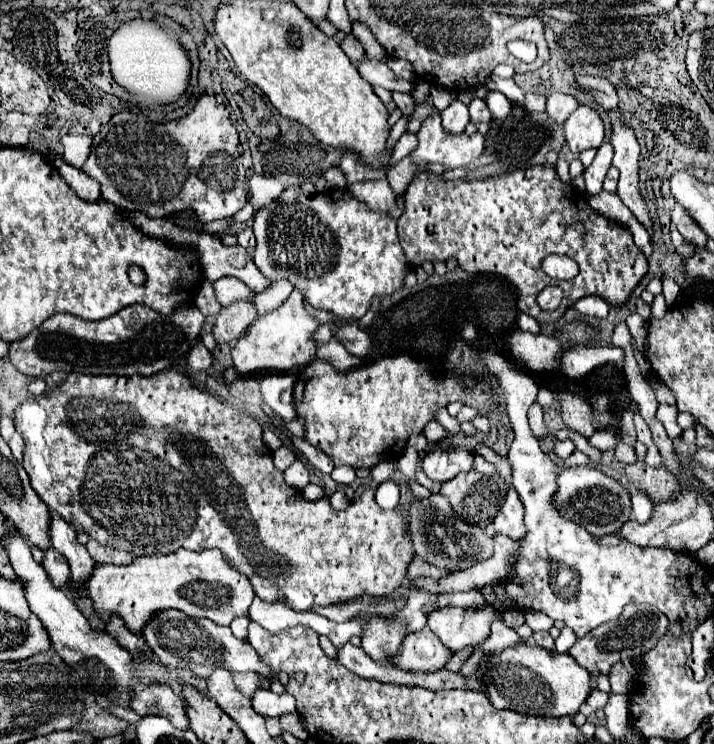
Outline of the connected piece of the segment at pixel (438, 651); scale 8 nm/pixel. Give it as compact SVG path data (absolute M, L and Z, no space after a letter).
M422 628L420 632L406 636L402 642L402 652L398 652L388 666L396 666L404 672L434 672L444 670L452 656L454 652L448 650L438 636L430 632L430 628Z

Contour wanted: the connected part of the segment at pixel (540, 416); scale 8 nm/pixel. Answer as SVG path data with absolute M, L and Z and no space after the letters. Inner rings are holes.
M534 402L534 406L530 408L528 422L530 422L530 428L538 440L544 440L548 436L548 428L544 424L544 412L542 412L542 406L538 402Z

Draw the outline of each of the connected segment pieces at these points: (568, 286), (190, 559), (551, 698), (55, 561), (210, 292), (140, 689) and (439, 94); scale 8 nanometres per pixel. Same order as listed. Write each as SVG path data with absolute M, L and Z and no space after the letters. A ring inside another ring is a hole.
M548 164L512 172L510 176L500 174L496 178L486 178L486 180L444 182L440 178L434 178L428 172L422 172L418 178L410 182L404 194L404 202L406 202L406 210L398 218L398 236L404 248L404 254L412 266L420 266L432 260L446 262L450 258L456 258L460 268L466 272L500 274L518 288L518 294L520 294L518 308L524 314L536 318L538 322L556 322L566 312L568 306L572 306L578 298L590 296L590 294L598 294L606 298L610 304L622 304L648 270L646 256L632 242L632 234L624 226L594 212L586 200L586 192L574 186L562 184L554 168ZM550 254L572 258L580 268L578 276L572 278L570 282L548 278L542 272L540 262ZM544 286L558 286L564 290L562 304L552 312L542 310L536 302L536 296Z
M176 550L166 556L142 556L134 558L128 566L98 564L88 582L88 594L104 622L108 622L110 614L118 614L134 634L140 634L150 616L164 608L208 618L218 626L230 626L236 616L248 616L248 608L254 600L250 580L238 574L218 550Z
M518 644L496 652L486 664L484 684L486 696L498 710L508 708L534 716L574 716L592 692L590 672L574 662L568 652L560 654L534 644Z
M50 548L50 552L44 554L42 566L48 572L54 588L66 588L68 578L70 578L70 568L68 568L68 562L62 554L58 554L54 548Z
M204 282L204 284L202 284L202 288L200 288L194 304L196 304L206 316L214 316L214 314L218 314L218 310L222 308L222 306L218 304L216 296L214 296L214 288L212 288L210 282Z
M134 680L134 688L130 692L130 710L140 716L158 714L168 718L174 728L188 728L184 702L168 684L142 684L142 680Z
M434 86L434 92L430 96L434 100L434 110L438 110L438 112L442 112L444 108L448 108L448 104L454 100L452 92L448 92L444 88L438 88L438 86Z

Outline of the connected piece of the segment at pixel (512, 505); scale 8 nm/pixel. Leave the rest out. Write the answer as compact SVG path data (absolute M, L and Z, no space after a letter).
M508 488L506 500L504 500L498 516L494 518L492 526L498 534L506 534L512 540L522 540L522 536L526 536L522 500L518 500L518 492L514 492L514 488Z

